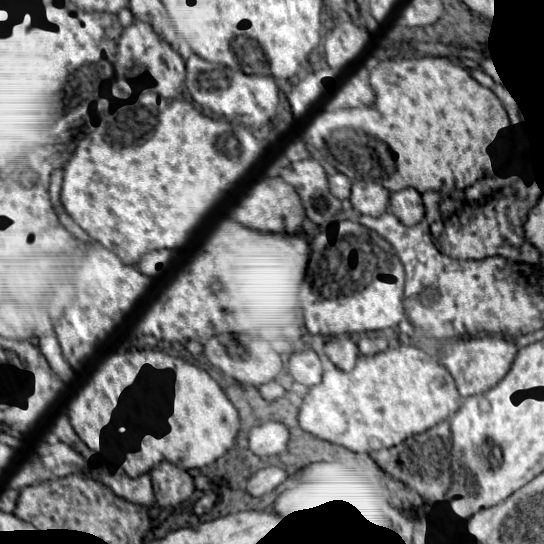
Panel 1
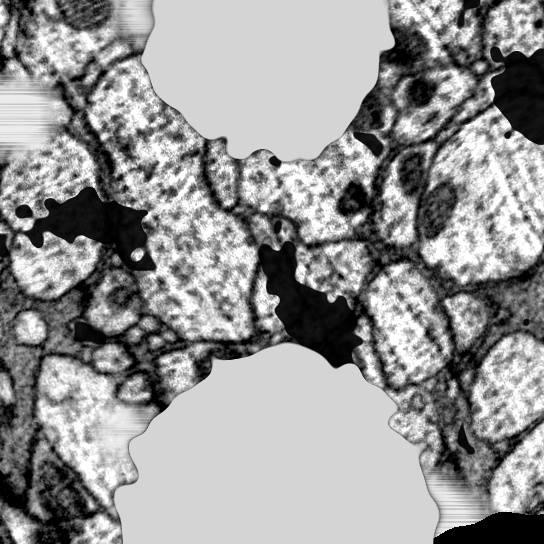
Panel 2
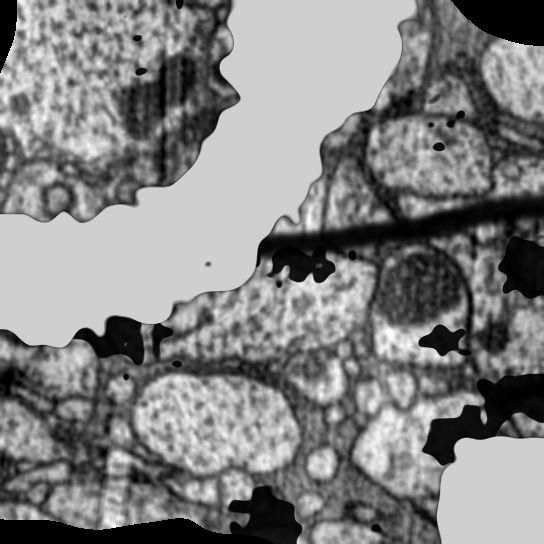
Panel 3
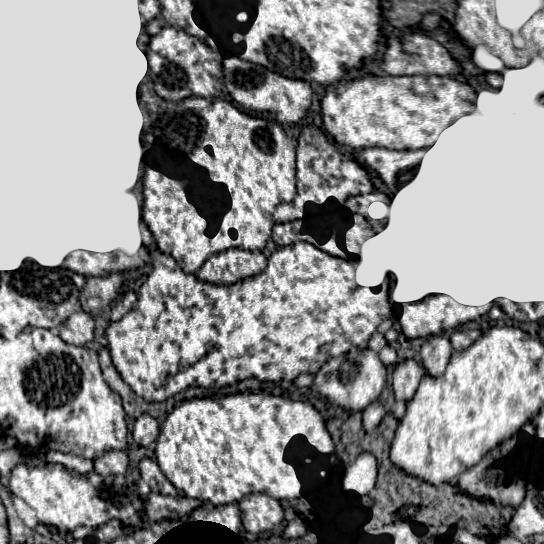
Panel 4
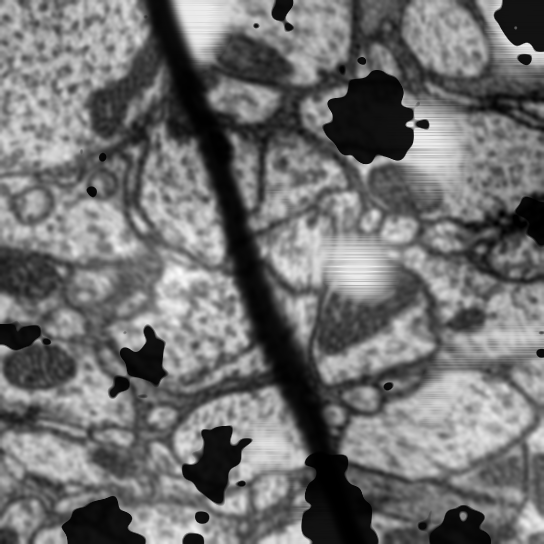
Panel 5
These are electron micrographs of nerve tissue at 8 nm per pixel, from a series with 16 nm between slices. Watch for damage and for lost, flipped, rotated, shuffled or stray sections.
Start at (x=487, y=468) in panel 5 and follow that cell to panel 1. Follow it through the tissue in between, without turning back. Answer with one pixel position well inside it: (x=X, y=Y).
(x=424, y=465)

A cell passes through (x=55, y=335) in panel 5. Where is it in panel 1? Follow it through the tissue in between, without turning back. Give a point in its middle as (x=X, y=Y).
(x=16, y=321)

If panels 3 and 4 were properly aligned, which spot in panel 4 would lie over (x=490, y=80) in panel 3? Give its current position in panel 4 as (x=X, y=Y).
(x=473, y=36)

